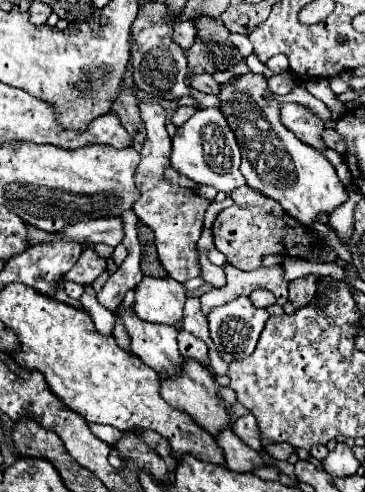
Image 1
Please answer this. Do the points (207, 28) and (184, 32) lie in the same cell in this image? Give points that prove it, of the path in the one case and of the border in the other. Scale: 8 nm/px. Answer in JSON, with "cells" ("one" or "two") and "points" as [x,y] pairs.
{"cells":"two","points":[[185,51],[188,51],[188,48],[193,46],[193,43],[196,41],[197,38],[197,28],[196,25],[193,25],[193,21]]}

